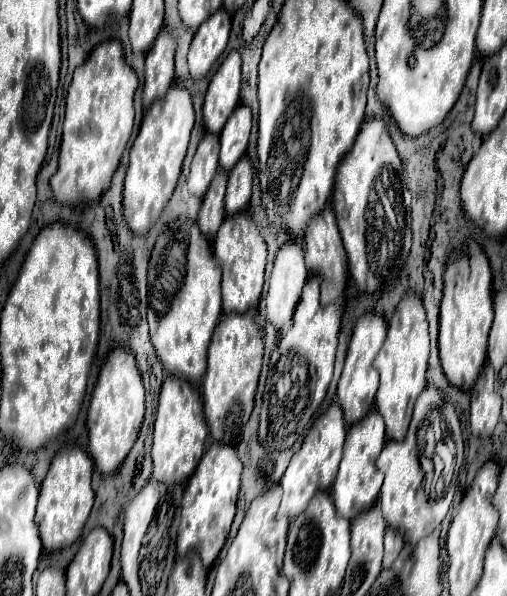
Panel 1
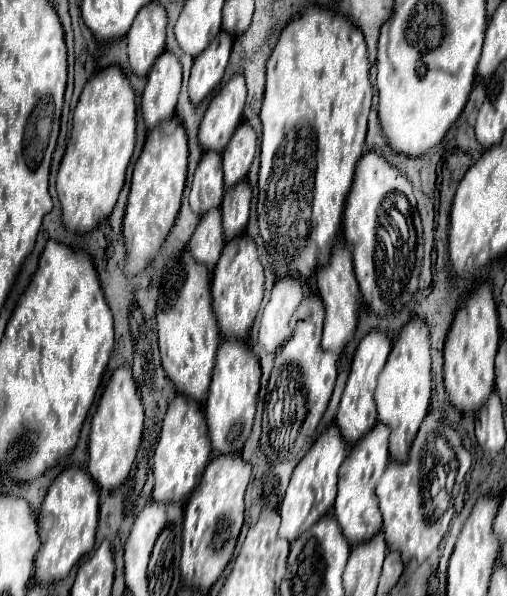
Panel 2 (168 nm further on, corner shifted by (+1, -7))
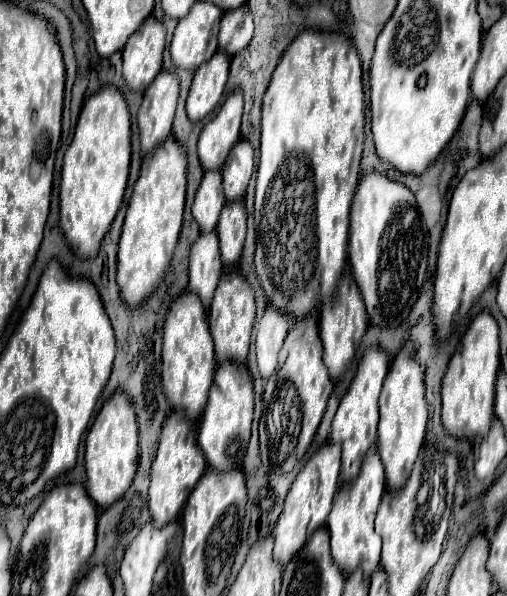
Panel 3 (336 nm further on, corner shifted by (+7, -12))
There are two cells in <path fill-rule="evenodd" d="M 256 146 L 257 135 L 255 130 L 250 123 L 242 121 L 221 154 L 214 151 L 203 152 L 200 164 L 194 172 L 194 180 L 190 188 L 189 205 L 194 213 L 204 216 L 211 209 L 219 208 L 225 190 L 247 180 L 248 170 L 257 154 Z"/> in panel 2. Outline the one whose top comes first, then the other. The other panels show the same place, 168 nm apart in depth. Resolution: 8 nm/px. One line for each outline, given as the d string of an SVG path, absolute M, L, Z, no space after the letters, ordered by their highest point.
M242 121L221 153L225 188L247 180L248 170L256 156L257 135L250 123Z
M203 152L193 178L189 195L192 211L204 216L211 209L219 208L226 190L221 154Z

